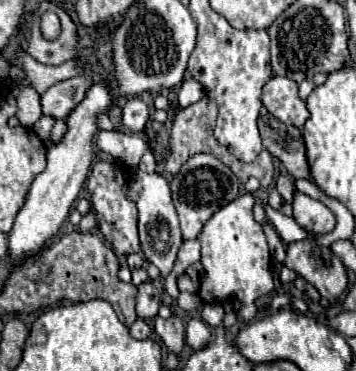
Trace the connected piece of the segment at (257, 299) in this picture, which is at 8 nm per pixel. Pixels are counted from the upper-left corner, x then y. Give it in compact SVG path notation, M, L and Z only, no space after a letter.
M244 193L230 201L226 207L216 211L204 225L200 233L202 243L202 265L204 265L204 279L200 285L200 299L204 303L220 303L224 299L238 299L242 301L240 317L250 321L262 309L268 295L274 291L274 277L270 271L270 249L266 243L266 235L260 223L254 221L252 215L254 197Z

